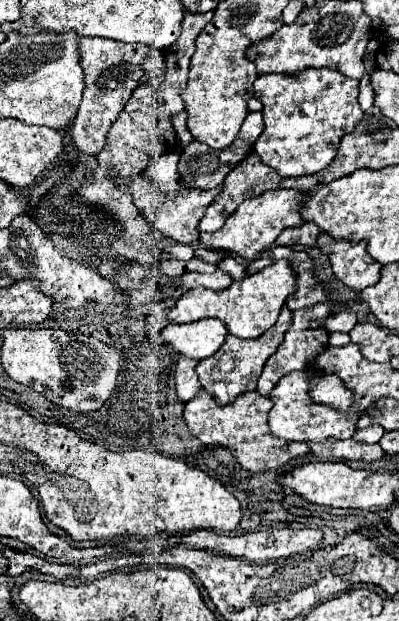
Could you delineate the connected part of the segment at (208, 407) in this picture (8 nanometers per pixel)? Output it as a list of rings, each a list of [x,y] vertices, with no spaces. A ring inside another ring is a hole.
[[[200,390],[192,402],[184,404],[184,422],[190,428],[190,432],[202,442],[202,444],[218,444],[224,446],[232,452],[232,456],[240,462],[242,468],[250,472],[274,472],[288,464],[292,458],[308,454],[310,448],[300,442],[286,442],[280,438],[274,438],[268,430],[268,412],[272,408],[270,398],[260,396],[258,392],[248,392],[240,394],[232,404],[228,406],[218,406],[214,398],[206,392]]]

